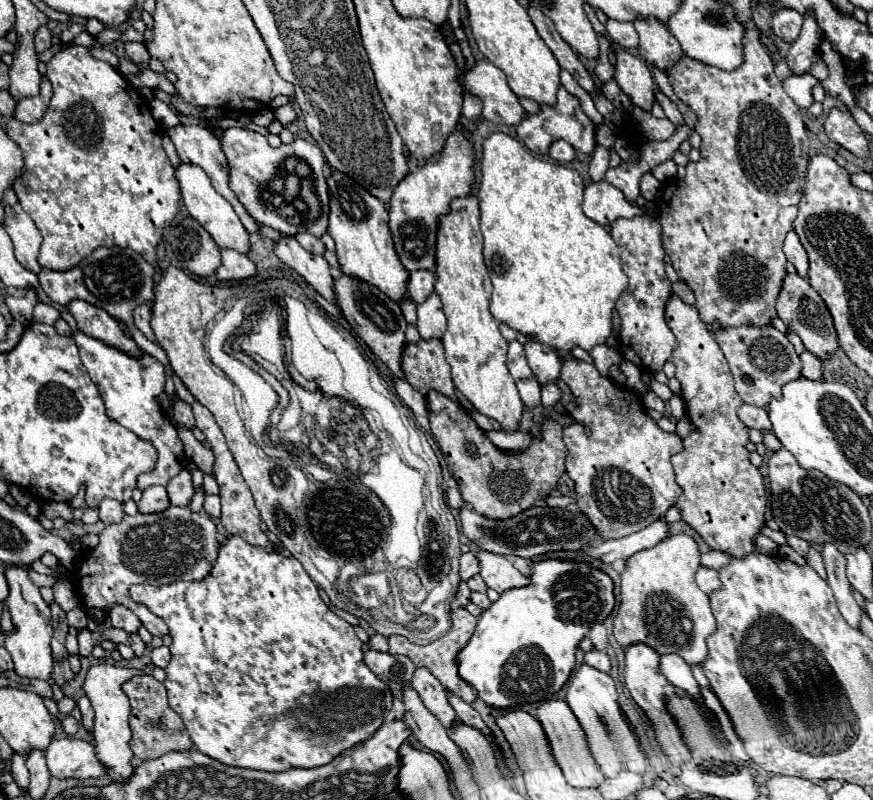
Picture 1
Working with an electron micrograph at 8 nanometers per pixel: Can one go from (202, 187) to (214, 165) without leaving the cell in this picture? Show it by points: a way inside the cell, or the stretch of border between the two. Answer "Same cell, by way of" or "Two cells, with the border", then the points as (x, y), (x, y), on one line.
Two cells, with the border (180, 161), (197, 164), (208, 174), (214, 188), (232, 204), (244, 228), (249, 233)

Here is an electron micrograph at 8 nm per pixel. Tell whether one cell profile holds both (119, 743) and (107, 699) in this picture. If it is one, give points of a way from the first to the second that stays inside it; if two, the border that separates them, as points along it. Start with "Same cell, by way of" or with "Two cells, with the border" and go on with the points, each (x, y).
Same cell, by way of (113, 721)

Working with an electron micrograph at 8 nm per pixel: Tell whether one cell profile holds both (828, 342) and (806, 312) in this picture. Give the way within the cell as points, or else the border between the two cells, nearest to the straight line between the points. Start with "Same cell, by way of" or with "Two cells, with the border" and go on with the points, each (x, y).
Same cell, by way of (828, 339)

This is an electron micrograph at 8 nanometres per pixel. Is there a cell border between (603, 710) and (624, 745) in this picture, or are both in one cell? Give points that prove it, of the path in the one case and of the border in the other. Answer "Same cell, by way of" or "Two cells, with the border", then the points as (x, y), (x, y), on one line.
Same cell, by way of (615, 728)

